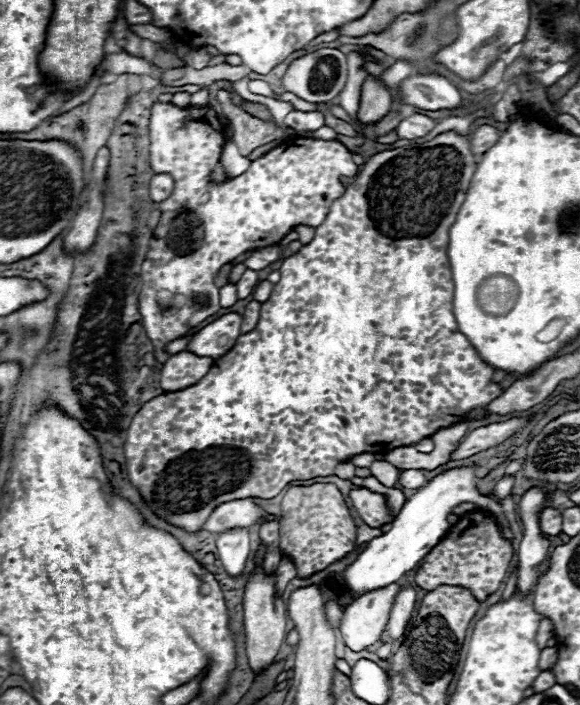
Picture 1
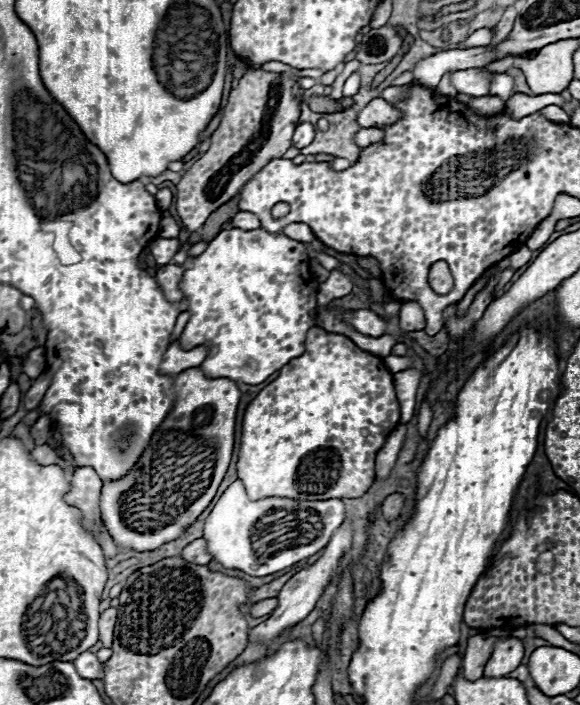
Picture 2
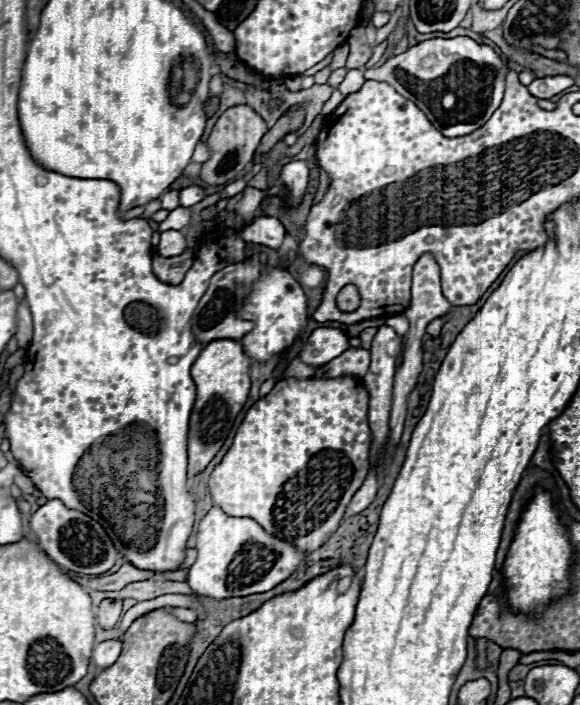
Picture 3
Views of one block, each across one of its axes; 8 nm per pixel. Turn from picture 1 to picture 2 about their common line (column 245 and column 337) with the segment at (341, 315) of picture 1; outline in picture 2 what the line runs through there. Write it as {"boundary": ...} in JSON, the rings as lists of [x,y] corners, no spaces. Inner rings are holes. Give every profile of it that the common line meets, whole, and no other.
{"boundary":[[[314,326],[308,332],[306,338],[306,350],[302,356],[292,358],[282,370],[280,376],[270,382],[266,388],[260,390],[260,394],[248,404],[244,414],[244,424],[242,424],[242,442],[240,442],[240,452],[238,452],[238,480],[242,480],[244,490],[250,500],[260,500],[260,498],[292,498],[292,500],[328,500],[328,498],[360,498],[370,486],[372,486],[372,468],[374,468],[374,458],[376,452],[384,446],[384,440],[396,428],[400,422],[400,404],[394,392],[392,384],[392,372],[386,368],[384,360],[378,356],[372,356],[370,352],[360,350],[350,338],[342,334],[330,334],[318,326]]]}

